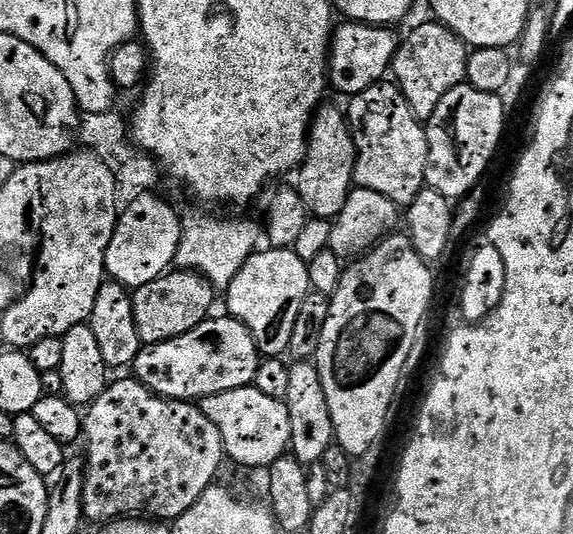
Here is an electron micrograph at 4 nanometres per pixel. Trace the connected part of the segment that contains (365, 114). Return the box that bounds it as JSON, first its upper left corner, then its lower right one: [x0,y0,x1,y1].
[349,80,429,204]

